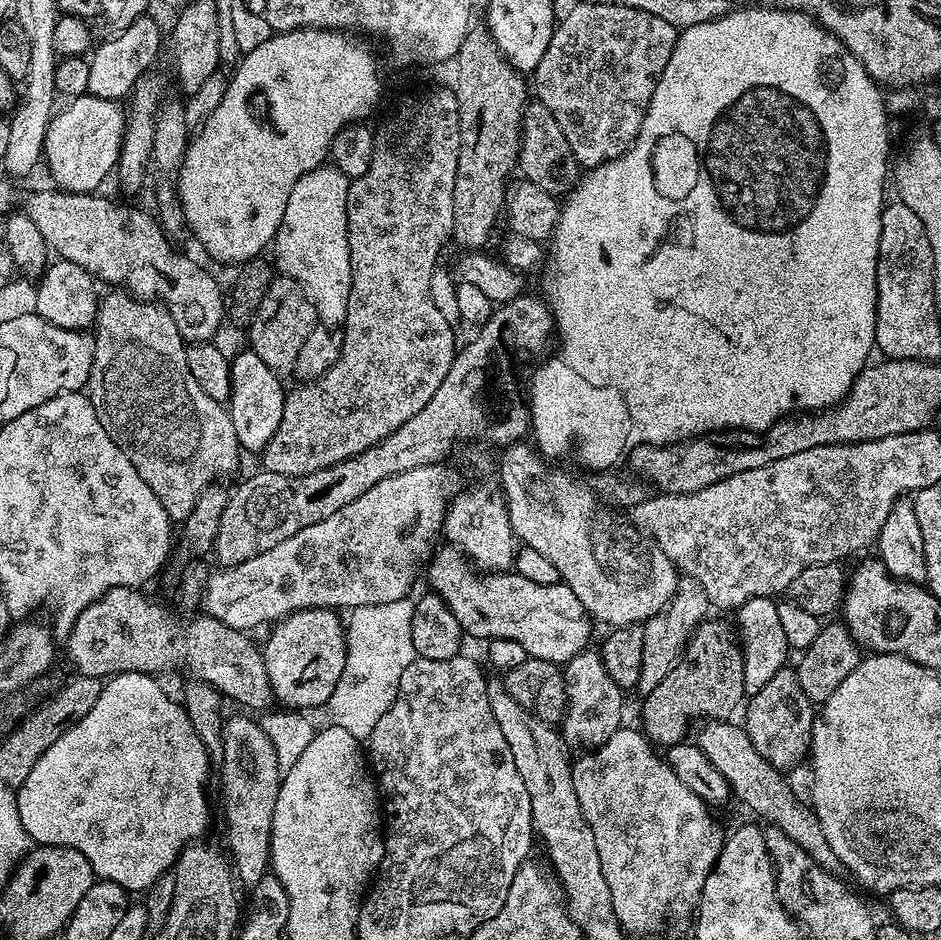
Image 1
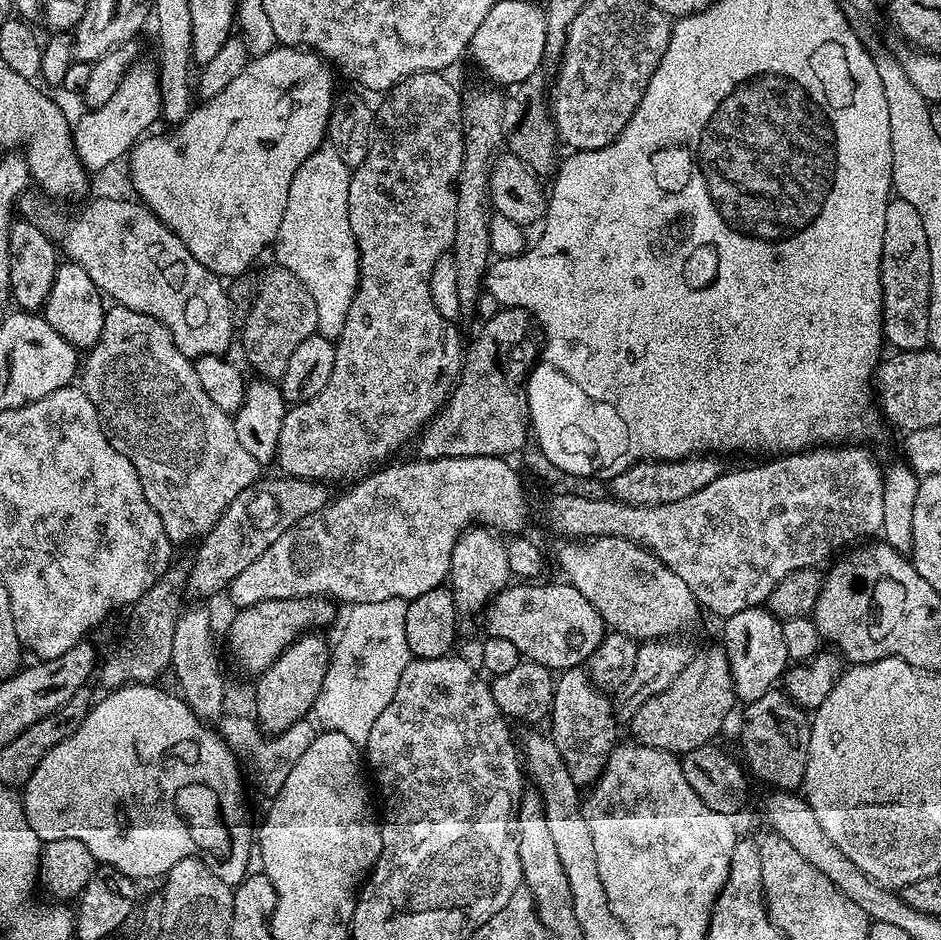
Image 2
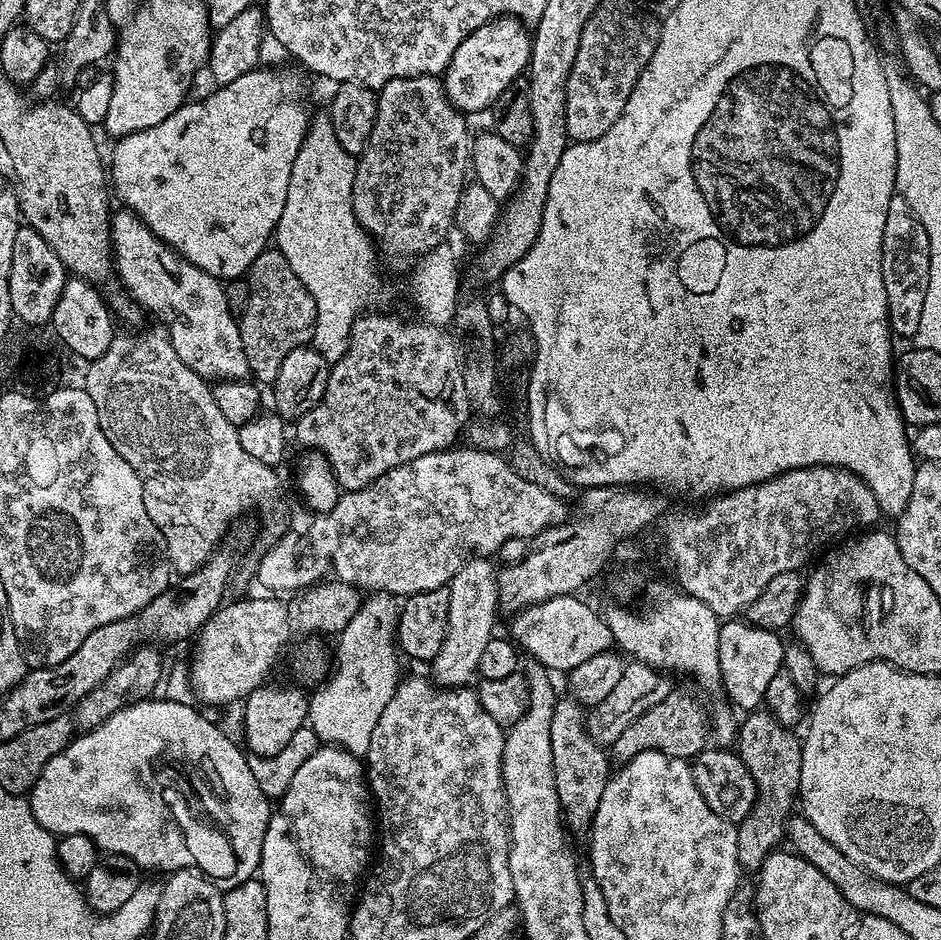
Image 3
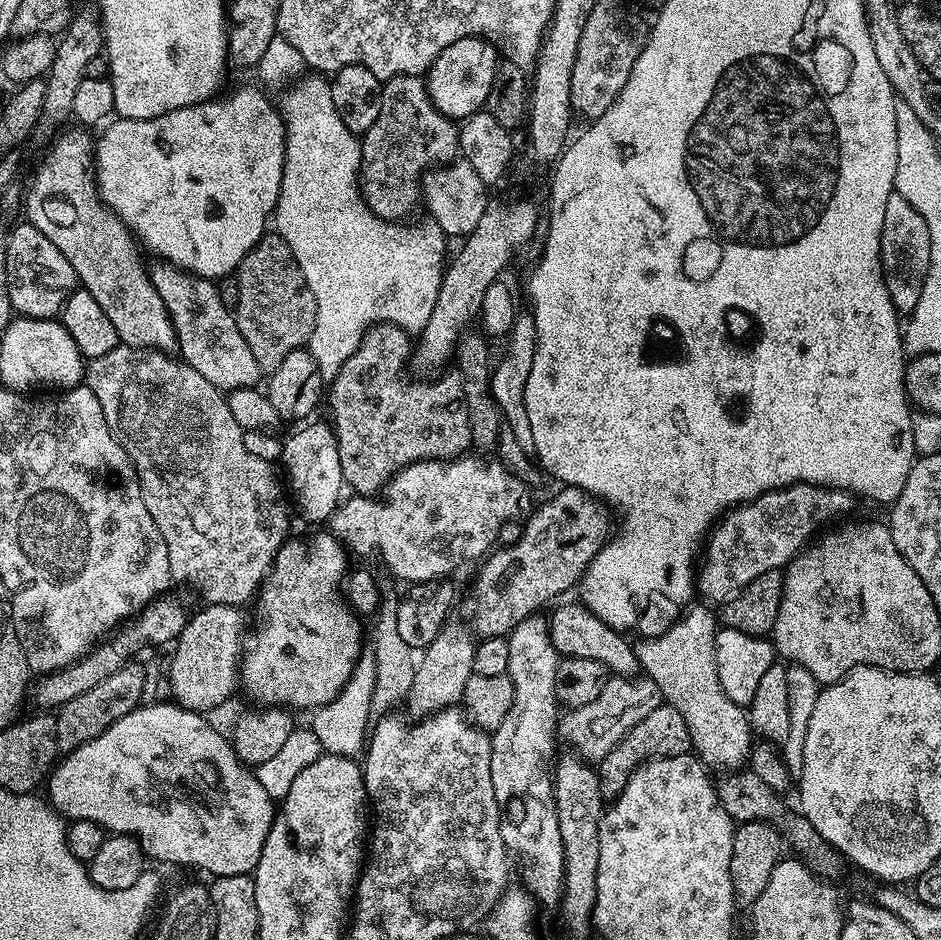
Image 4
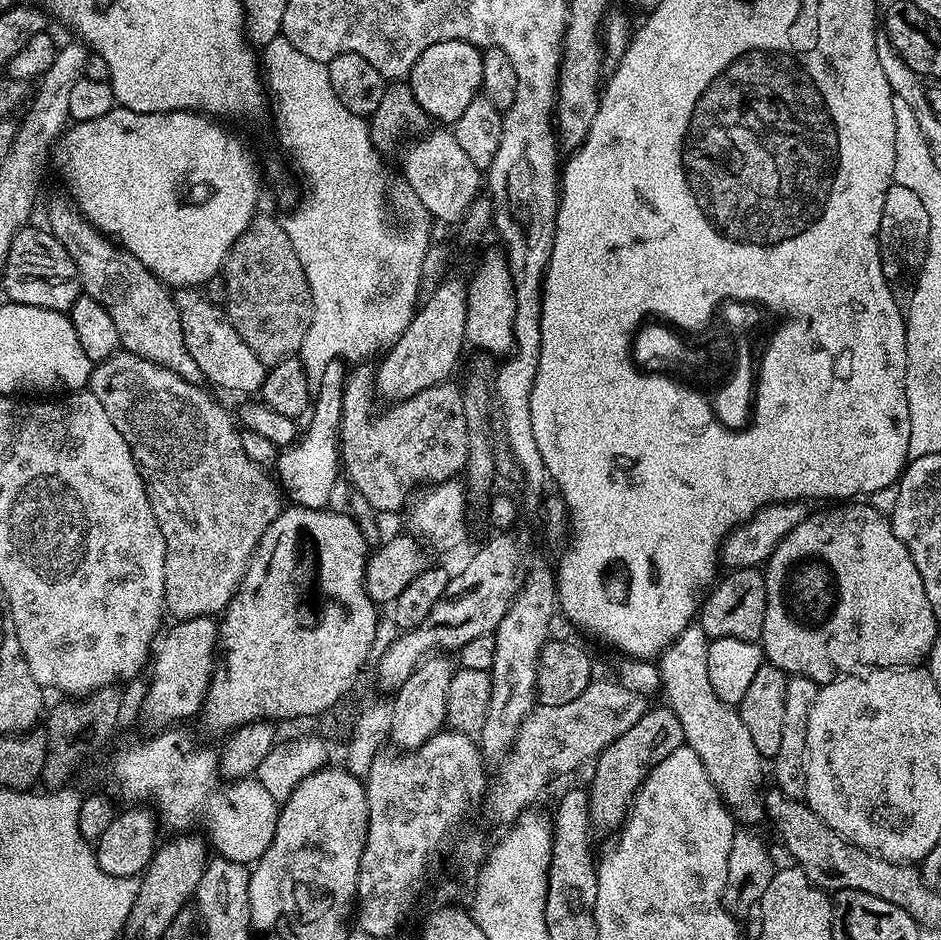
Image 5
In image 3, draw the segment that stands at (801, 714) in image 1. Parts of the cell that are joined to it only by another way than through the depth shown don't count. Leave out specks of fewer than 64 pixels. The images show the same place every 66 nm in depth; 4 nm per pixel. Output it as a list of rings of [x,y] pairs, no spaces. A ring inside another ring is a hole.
[[[767,710],[747,713],[739,721],[734,748],[750,770],[759,792],[759,800],[750,814],[736,824],[741,869],[759,870],[766,857],[785,843],[786,825],[793,811],[792,804],[794,808],[794,798],[800,795],[802,782],[802,740],[792,732],[795,731],[789,725],[781,724],[780,719]]]

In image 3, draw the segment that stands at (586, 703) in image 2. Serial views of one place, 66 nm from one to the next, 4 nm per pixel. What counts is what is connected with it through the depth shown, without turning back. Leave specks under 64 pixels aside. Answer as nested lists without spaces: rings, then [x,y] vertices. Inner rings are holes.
[[[570,694],[561,695],[554,706],[554,718],[550,722],[550,746],[562,819],[573,833],[587,833],[598,810],[602,790],[606,790],[610,756],[588,731],[585,705]]]

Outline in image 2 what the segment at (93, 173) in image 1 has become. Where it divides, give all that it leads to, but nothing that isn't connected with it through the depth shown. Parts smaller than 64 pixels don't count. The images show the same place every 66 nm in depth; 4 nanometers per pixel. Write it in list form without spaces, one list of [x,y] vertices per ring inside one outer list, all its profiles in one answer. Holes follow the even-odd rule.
[[[133,63],[122,78],[118,90],[114,90],[114,98],[102,106],[85,111],[80,121],[75,121],[72,140],[76,144],[76,152],[85,168],[108,168],[112,160],[127,157],[138,141],[149,131],[155,120],[161,119],[160,90],[157,80],[157,69],[150,63]]]

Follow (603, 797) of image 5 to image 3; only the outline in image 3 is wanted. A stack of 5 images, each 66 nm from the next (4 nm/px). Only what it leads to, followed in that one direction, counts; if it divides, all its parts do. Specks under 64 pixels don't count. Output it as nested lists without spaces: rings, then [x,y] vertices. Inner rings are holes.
[[[673,690],[668,697],[662,698],[658,706],[650,706],[646,714],[634,718],[622,734],[610,745],[610,756],[613,761],[632,760],[643,752],[670,752],[695,758],[706,748],[710,740],[710,716],[688,692]]]

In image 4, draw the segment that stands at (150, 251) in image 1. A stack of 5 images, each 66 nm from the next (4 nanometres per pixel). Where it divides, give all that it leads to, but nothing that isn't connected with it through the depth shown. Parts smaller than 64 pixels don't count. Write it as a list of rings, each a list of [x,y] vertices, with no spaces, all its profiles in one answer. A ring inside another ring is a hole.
[[[156,262],[156,265],[150,268],[150,277],[154,290],[158,292],[158,298],[162,298],[172,319],[179,359],[198,370],[198,374],[202,374],[206,382],[221,390],[251,388],[261,383],[262,373],[258,362],[254,362],[254,354],[250,354],[250,346],[246,346],[246,338],[242,338],[242,330],[238,330],[233,309],[224,305],[224,300],[213,281],[204,276],[195,276],[192,272],[184,272],[167,262]]]

